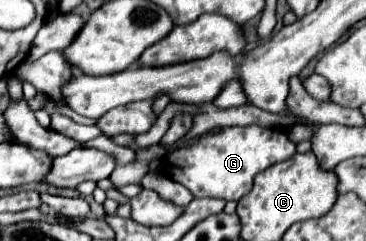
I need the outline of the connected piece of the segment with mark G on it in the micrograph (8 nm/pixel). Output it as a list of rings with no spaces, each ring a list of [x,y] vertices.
[[[221,127],[217,133],[201,135],[193,145],[177,149],[163,159],[167,175],[183,183],[193,197],[215,197],[225,201],[239,201],[253,187],[253,177],[267,167],[293,157],[295,143],[289,141],[287,131],[281,127]]]

